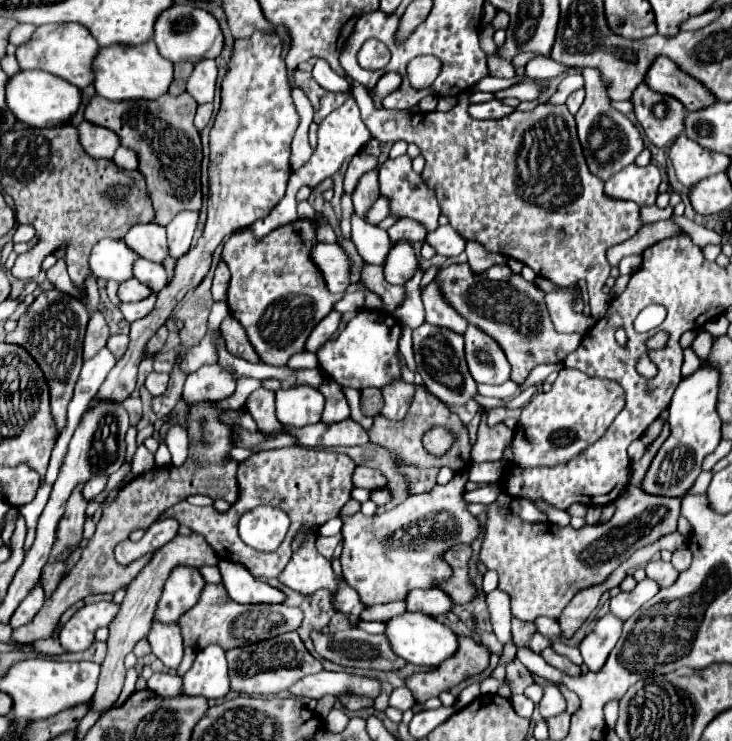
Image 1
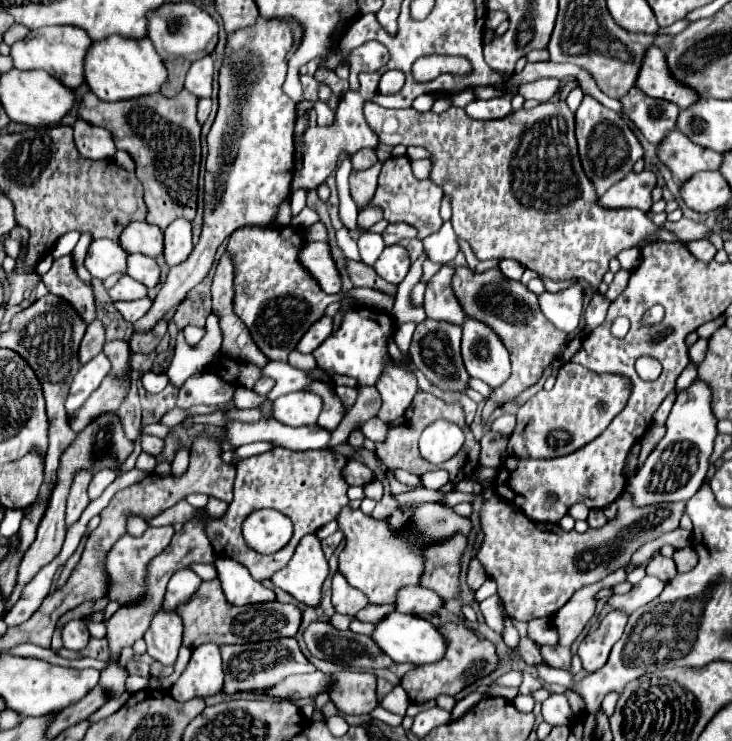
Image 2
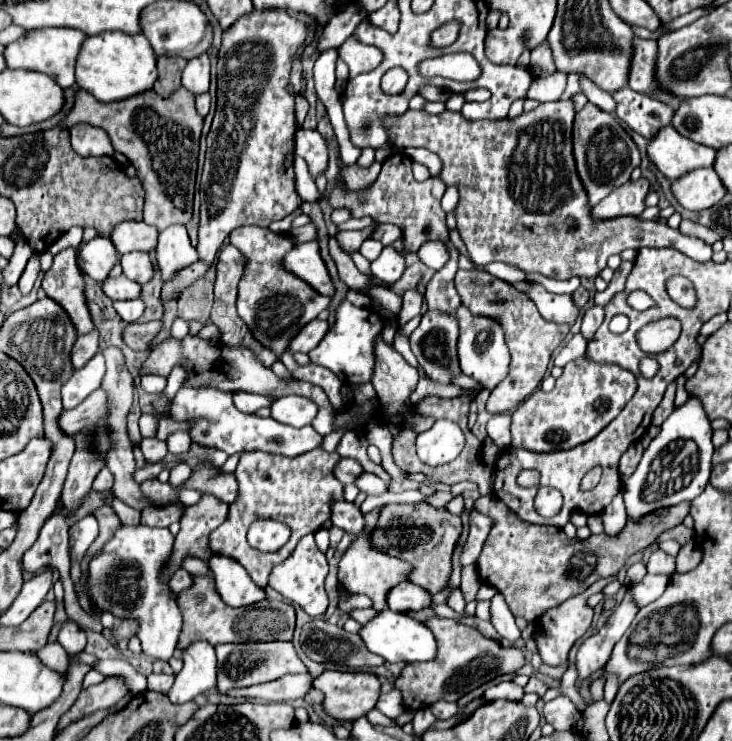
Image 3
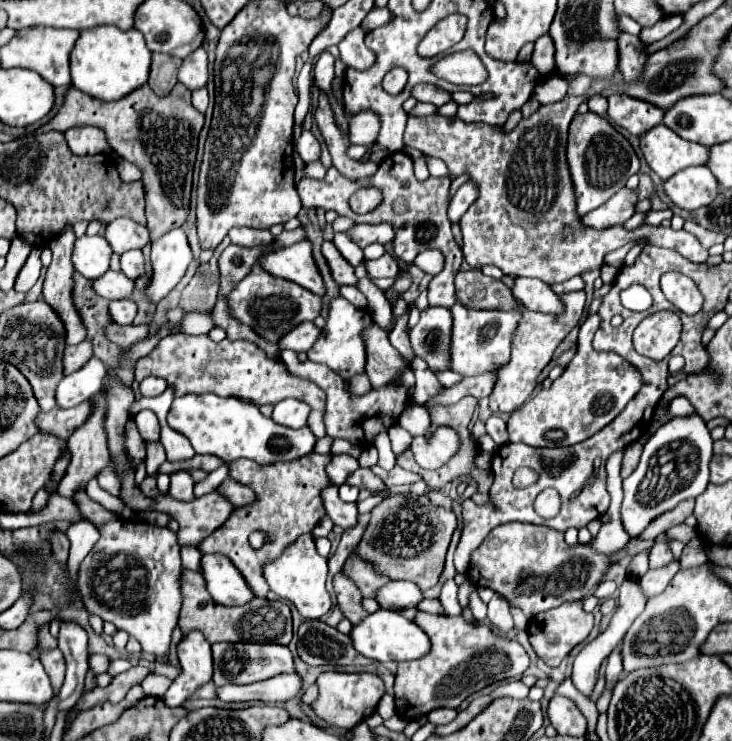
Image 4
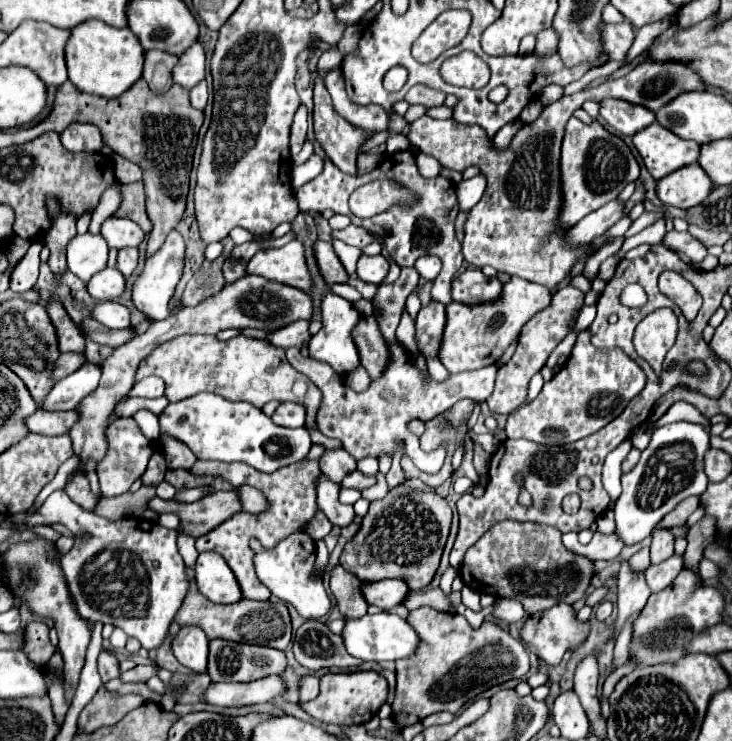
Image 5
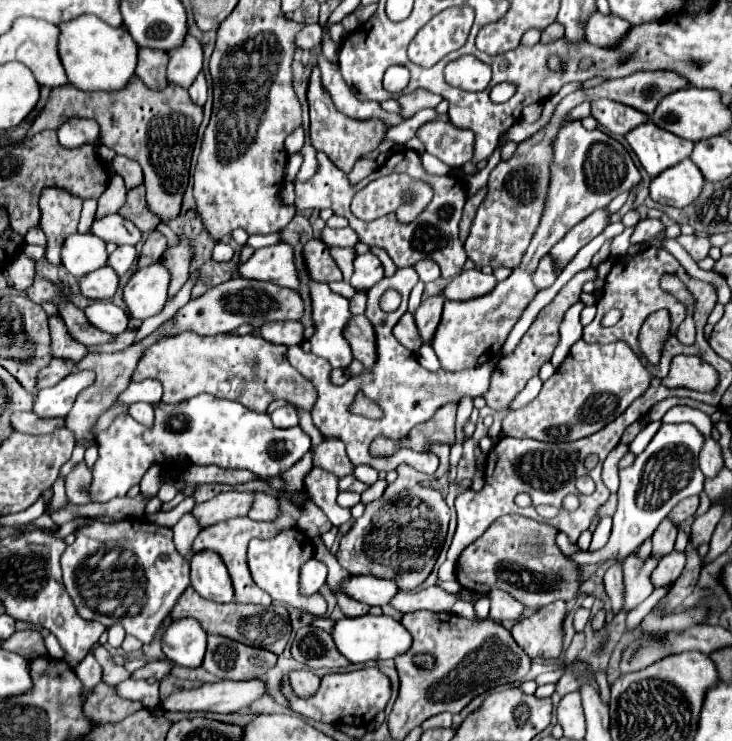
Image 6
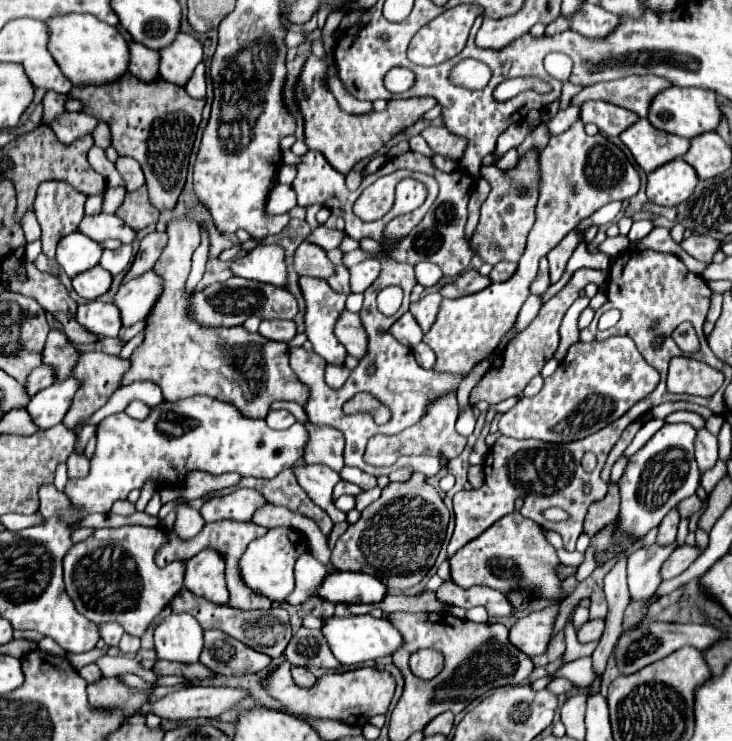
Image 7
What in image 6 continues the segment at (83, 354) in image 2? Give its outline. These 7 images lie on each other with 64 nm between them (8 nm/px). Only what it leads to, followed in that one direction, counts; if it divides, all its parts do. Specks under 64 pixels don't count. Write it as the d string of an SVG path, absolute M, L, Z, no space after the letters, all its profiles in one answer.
M50 360L46 368L40 370L40 376L36 376L36 388L46 388L58 384L64 376L68 376L74 370L74 364L70 360Z

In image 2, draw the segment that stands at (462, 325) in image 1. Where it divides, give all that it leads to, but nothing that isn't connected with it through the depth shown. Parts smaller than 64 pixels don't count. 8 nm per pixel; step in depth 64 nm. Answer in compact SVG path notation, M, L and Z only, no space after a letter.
M442 266L438 274L430 278L430 282L426 284L424 310L428 318L462 324L464 312L460 308L460 302L456 300L456 294L452 292L452 274L452 266Z

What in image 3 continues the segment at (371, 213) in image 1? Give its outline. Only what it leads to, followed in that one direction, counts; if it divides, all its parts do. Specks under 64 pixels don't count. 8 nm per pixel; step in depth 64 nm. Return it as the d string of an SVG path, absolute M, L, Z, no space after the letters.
M350 218L348 222L338 224L336 228L338 230L364 230L364 228L372 226L372 224L374 224L374 220L370 220L370 218Z

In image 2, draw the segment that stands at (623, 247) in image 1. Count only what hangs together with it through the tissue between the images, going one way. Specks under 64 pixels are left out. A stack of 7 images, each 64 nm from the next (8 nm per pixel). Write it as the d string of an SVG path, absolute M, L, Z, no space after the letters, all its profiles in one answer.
M682 218L680 222L666 222L664 228L672 230L678 238L682 240L698 240L698 238L706 238L710 234L708 228L704 228L704 224L700 222L694 222L694 220L688 220L688 218Z

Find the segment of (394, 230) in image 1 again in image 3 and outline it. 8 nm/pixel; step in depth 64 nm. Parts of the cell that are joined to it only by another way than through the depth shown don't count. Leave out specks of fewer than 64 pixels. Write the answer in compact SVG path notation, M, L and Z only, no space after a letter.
M378 224L370 238L380 240L384 246L390 246L392 242L400 240L400 236L402 236L402 232L400 232L400 228L398 228L398 226L392 226L392 224Z

